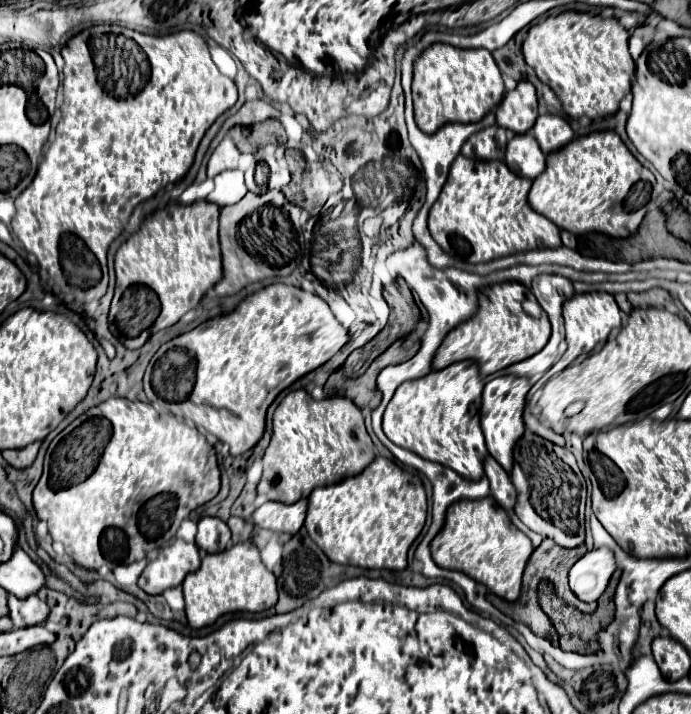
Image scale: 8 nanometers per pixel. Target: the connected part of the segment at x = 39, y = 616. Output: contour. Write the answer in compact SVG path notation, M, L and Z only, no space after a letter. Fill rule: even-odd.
M10 596L8 608L10 608L10 620L14 622L16 628L44 624L48 614L50 614L50 606L46 602L42 602L38 596L30 596L24 600Z

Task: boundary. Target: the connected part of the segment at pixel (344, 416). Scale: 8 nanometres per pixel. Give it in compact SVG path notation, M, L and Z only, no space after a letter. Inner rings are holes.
M294 390L278 404L274 412L274 434L262 458L264 472L258 484L258 494L264 494L268 500L294 504L302 498L308 498L310 492L318 486L328 486L346 476L360 474L372 460L374 460L372 438L366 430L360 408L350 398L334 396L334 398L314 400L306 390Z

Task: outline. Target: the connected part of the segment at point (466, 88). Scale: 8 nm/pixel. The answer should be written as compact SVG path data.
M432 44L414 62L414 118L422 132L434 134L446 122L478 122L500 104L504 80L488 50L460 50L448 44Z

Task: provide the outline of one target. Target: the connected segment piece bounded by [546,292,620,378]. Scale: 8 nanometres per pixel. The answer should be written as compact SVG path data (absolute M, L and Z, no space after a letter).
M588 292L588 294L574 294L564 304L564 326L566 326L566 342L568 350L564 356L546 372L546 376L554 376L562 372L574 358L580 354L590 354L600 342L604 342L614 328L620 328L620 308L612 294L608 292Z

